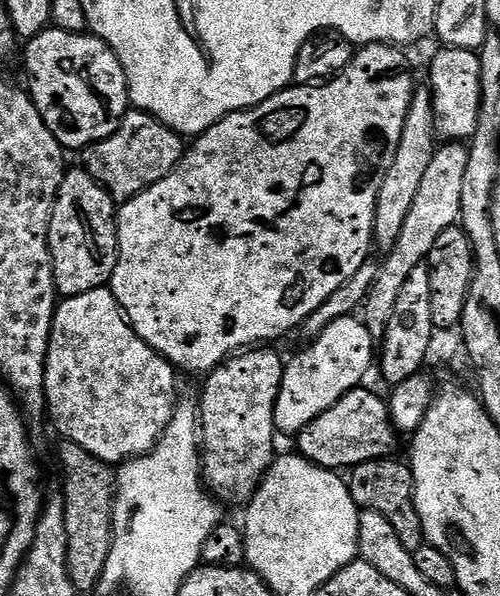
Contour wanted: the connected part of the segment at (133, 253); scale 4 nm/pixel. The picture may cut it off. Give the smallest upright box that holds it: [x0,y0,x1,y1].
[111,43,415,375]

